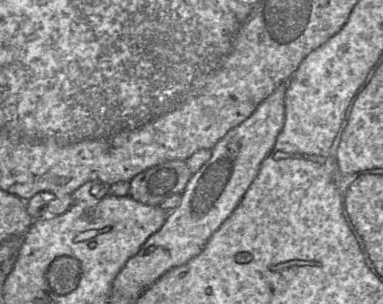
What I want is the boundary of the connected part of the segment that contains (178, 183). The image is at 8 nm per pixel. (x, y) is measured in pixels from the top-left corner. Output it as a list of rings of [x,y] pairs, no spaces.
[[[166,161],[134,176],[128,195],[143,204],[159,206],[171,195],[182,193],[191,177],[186,161]]]

